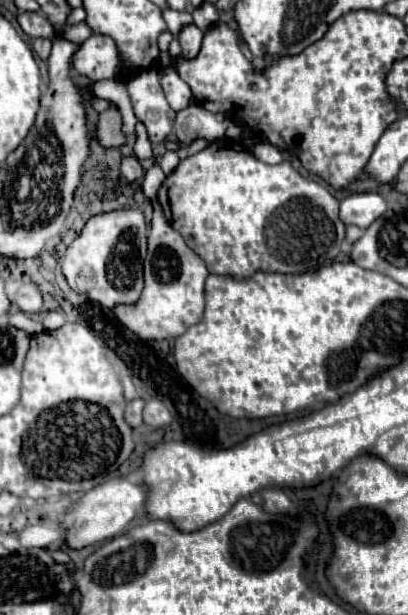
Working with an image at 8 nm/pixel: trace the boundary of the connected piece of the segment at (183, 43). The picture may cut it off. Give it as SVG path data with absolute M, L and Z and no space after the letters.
M188 23L180 29L178 33L178 41L180 41L180 47L182 47L182 57L190 59L190 57L196 57L196 53L200 51L200 43L202 43L202 31L194 25L194 23Z

